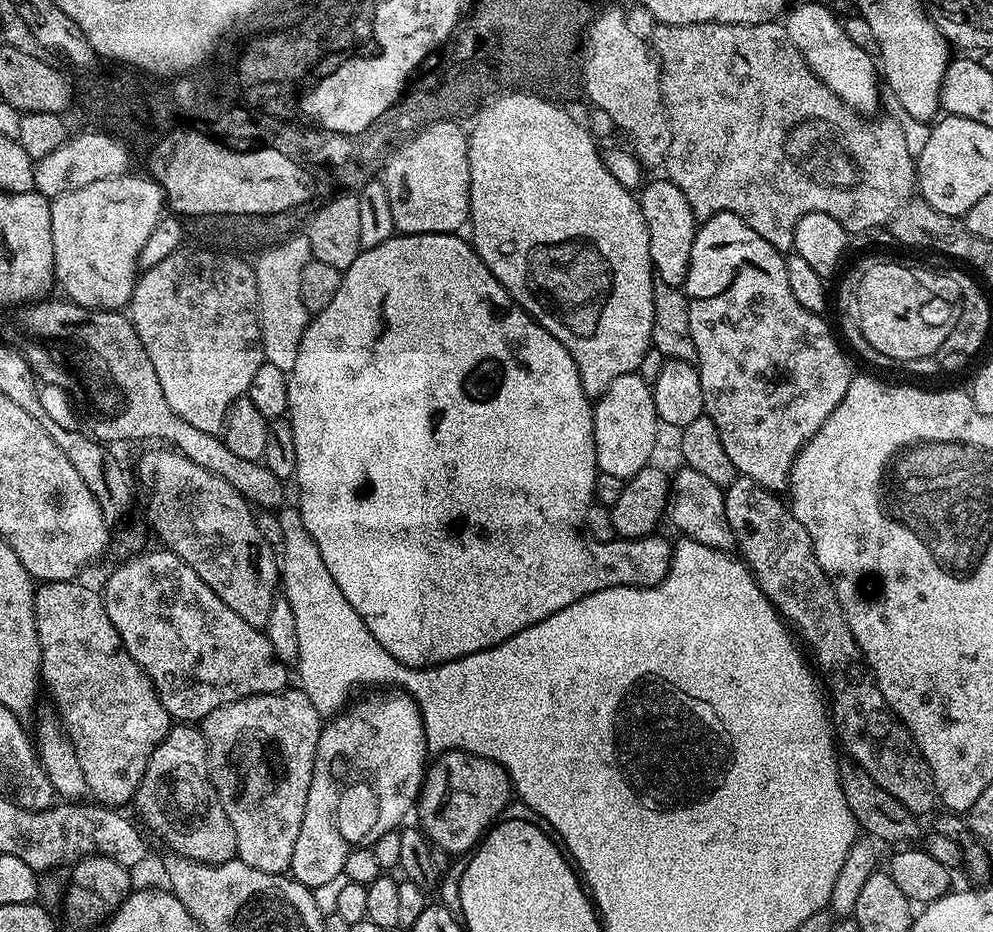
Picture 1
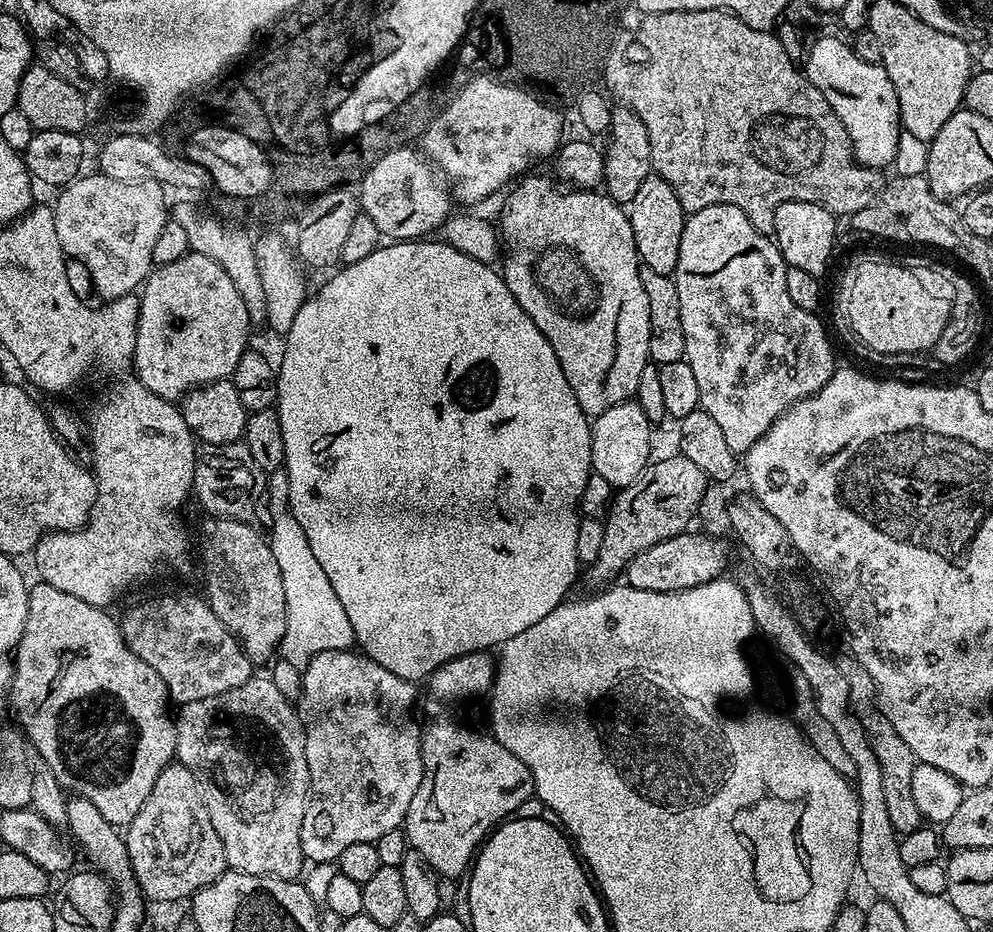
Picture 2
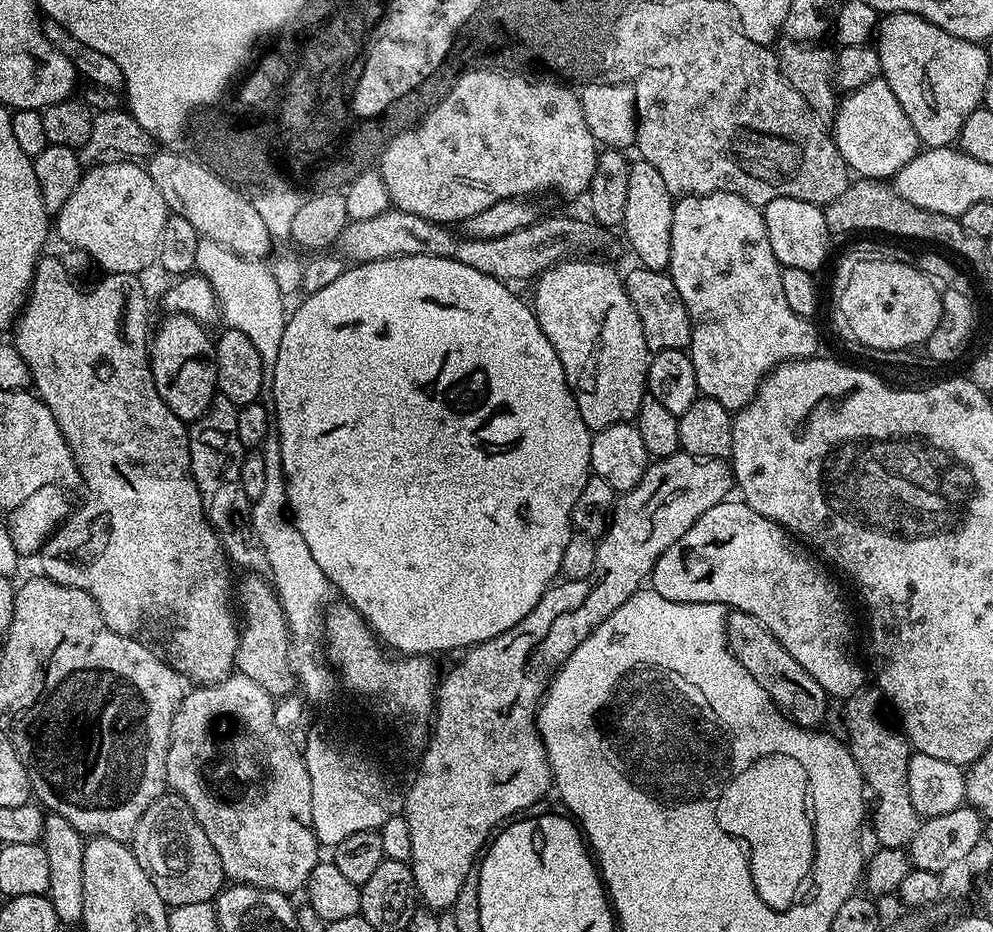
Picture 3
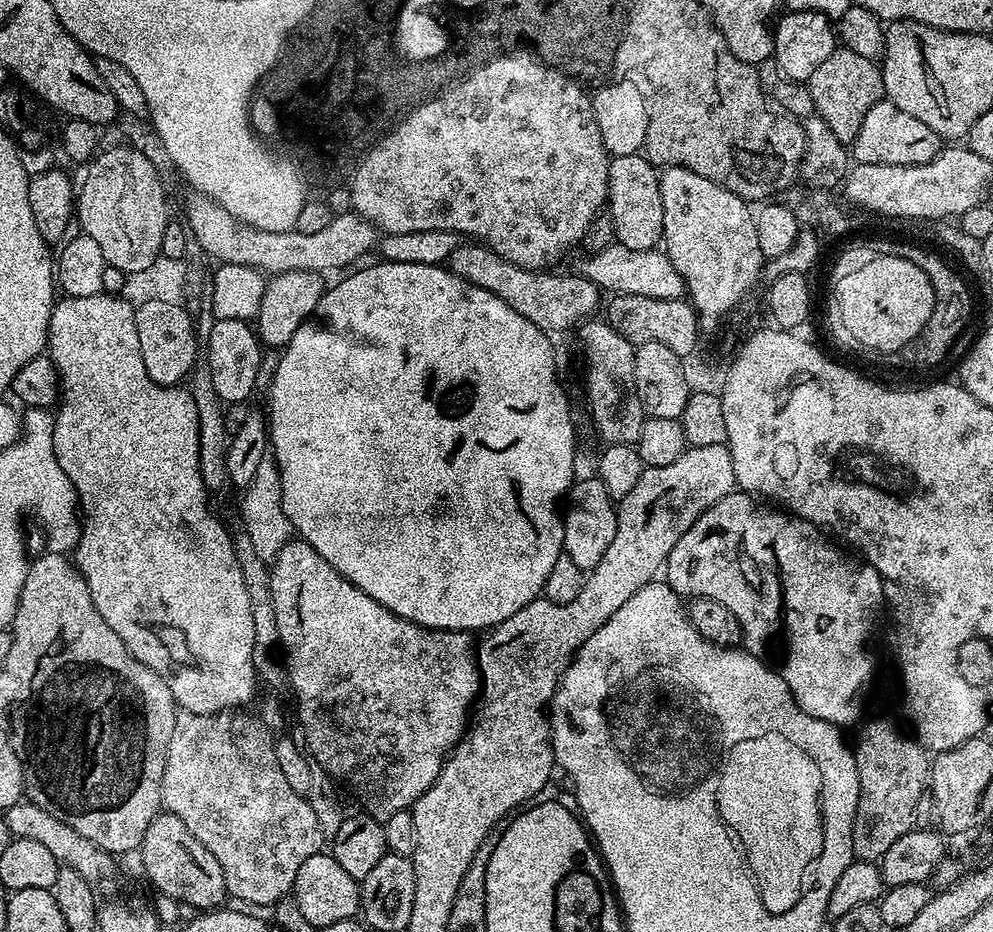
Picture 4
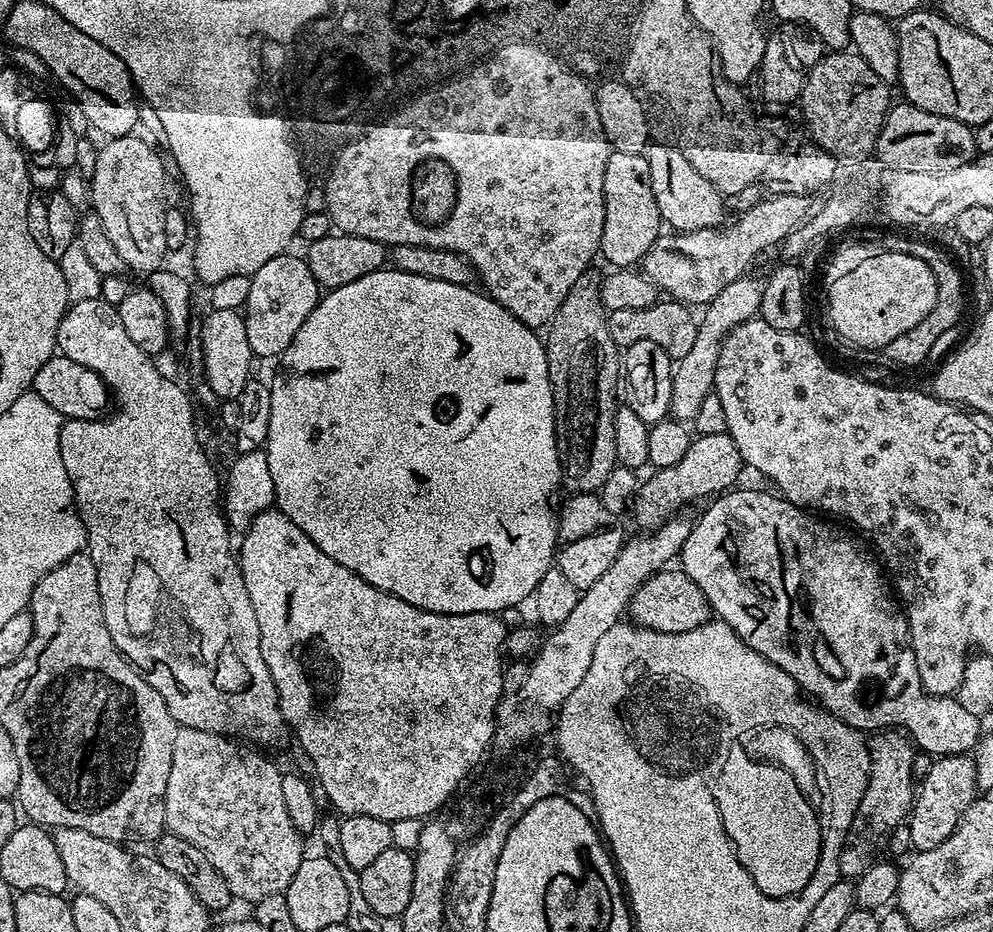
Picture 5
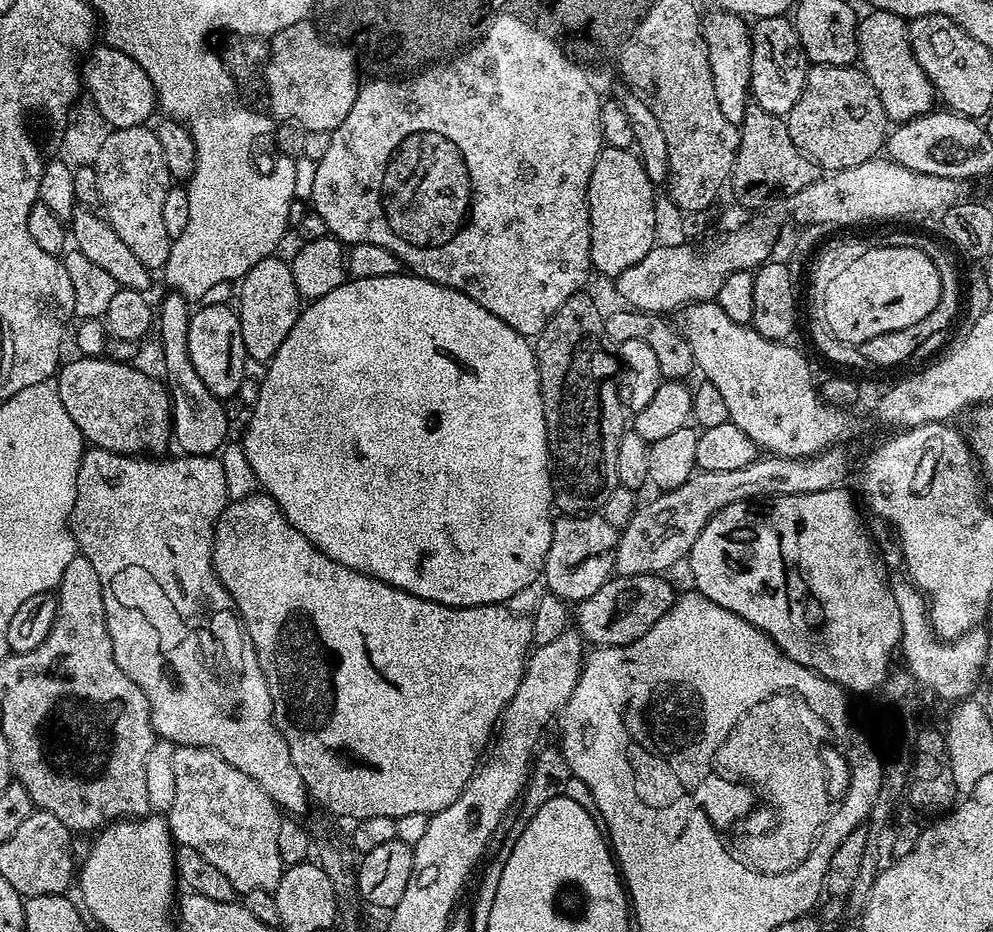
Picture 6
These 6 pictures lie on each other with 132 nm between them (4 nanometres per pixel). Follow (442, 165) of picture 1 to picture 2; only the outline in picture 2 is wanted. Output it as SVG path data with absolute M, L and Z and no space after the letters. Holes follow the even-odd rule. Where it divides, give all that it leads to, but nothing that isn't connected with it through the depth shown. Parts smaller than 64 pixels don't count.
M395 152L380 161L367 183L359 183L358 204L363 215L378 226L381 237L399 242L419 240L435 233L453 211L454 200L441 177L433 179L428 168L410 152Z

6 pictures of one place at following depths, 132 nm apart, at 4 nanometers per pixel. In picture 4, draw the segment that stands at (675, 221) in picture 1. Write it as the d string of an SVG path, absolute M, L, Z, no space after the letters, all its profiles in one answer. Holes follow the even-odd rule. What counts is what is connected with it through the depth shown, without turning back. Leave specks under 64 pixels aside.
M613 156L608 161L608 203L613 226L616 230L615 243L630 250L650 250L661 243L662 190L660 172L647 156Z

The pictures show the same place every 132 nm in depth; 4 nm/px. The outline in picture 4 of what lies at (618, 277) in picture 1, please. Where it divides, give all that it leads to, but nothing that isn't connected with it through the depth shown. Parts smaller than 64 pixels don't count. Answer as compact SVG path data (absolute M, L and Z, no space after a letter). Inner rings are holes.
M589 318L579 325L580 348L584 351L584 396L592 407L592 424L605 445L635 445L638 434L642 434L642 422L646 419L642 402L638 402L638 390L634 386L634 358L636 348L611 324L600 318Z

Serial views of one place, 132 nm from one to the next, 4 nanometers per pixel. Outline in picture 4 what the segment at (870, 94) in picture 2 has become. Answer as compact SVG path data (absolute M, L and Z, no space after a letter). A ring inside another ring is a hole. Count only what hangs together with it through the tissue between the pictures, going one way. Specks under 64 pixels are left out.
M881 98L862 118L862 130L858 130L858 138L850 145L851 155L855 163L892 163L910 166L930 162L942 151L942 141L940 136L930 130L918 118L910 118L898 106L894 106L886 98Z

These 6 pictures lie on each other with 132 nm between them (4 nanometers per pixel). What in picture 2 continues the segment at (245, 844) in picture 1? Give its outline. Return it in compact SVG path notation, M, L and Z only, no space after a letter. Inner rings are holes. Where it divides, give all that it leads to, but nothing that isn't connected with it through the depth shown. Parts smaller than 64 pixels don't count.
M257 675L226 694L202 698L179 709L176 726L175 759L194 774L204 795L206 810L222 846L226 850L228 868L255 876L273 876L296 880L306 867L302 850L302 818L312 786L306 766L305 721L296 713L293 701L267 675Z

